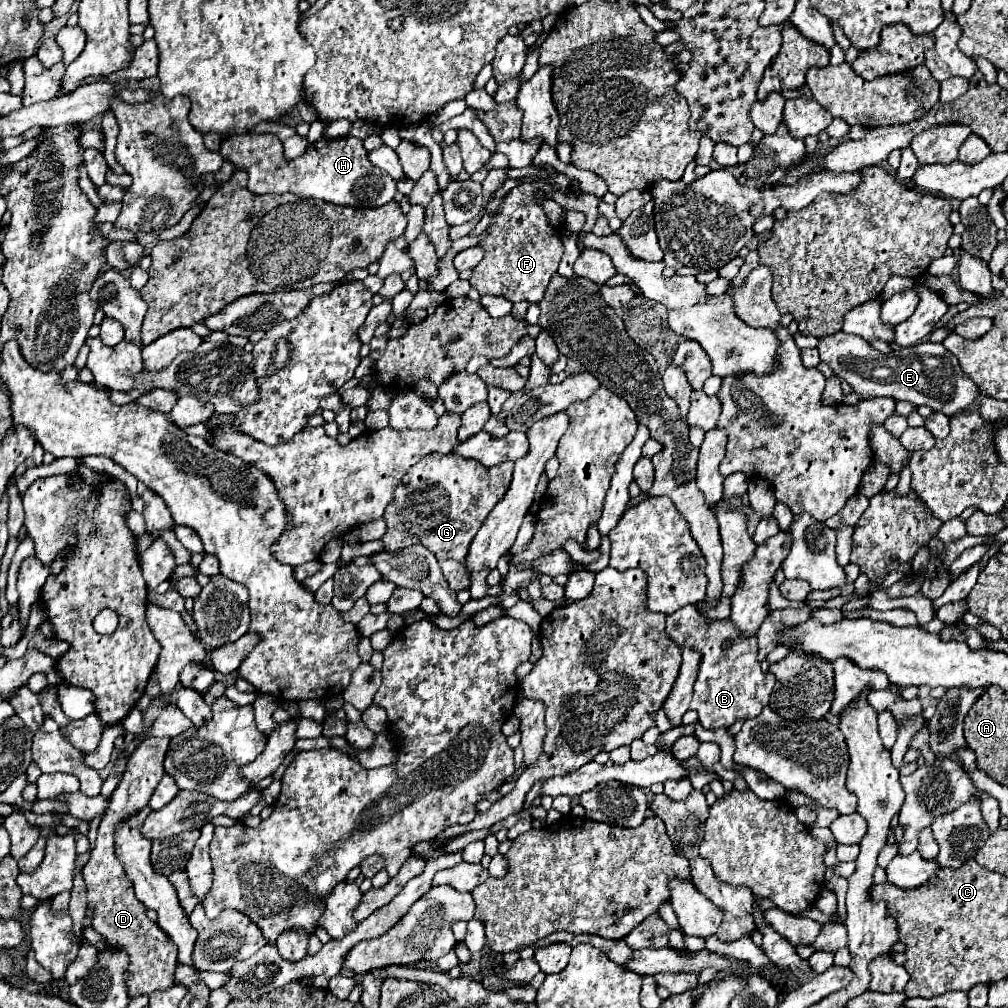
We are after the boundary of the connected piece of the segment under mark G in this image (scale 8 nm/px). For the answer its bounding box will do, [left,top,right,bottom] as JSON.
[382,454,514,592]

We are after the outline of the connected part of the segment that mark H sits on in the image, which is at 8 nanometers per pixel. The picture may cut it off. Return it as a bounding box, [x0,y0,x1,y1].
[220,134,396,208]

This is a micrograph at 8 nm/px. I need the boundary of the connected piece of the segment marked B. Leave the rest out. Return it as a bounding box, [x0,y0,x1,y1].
[666,606,774,728]

